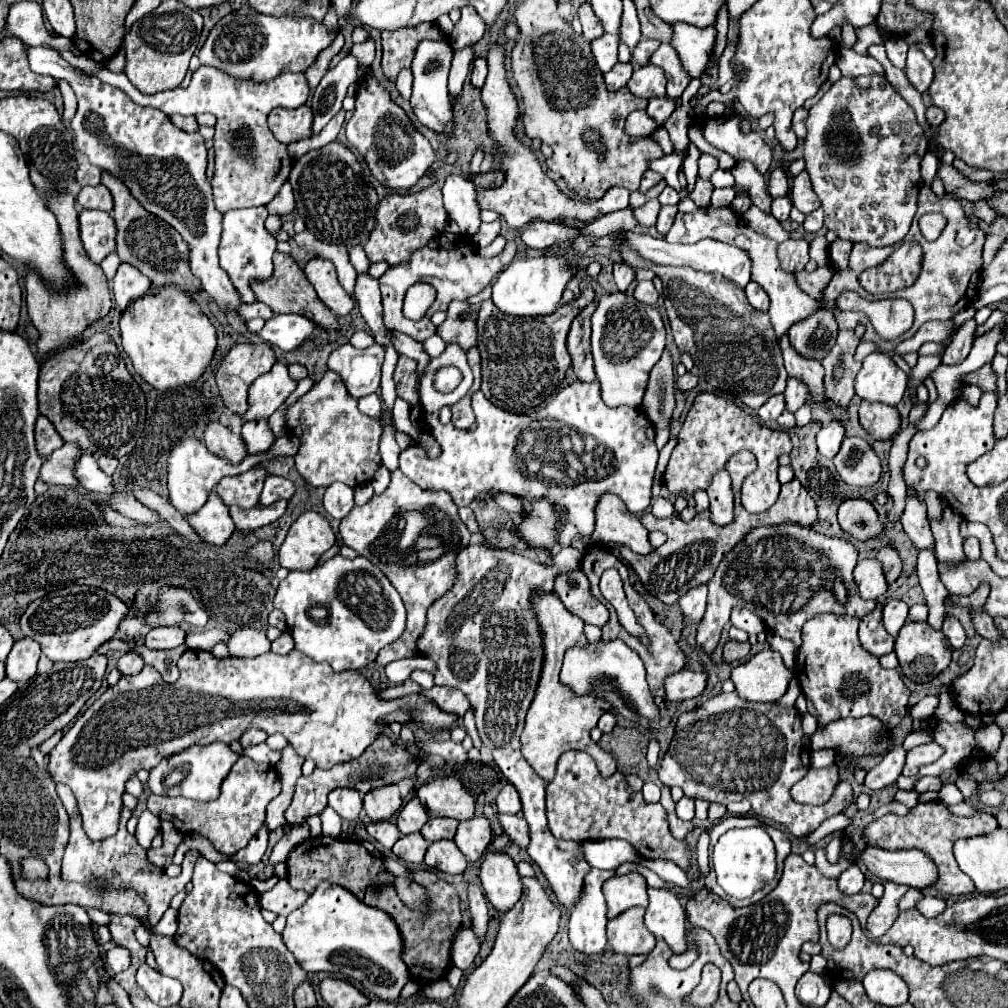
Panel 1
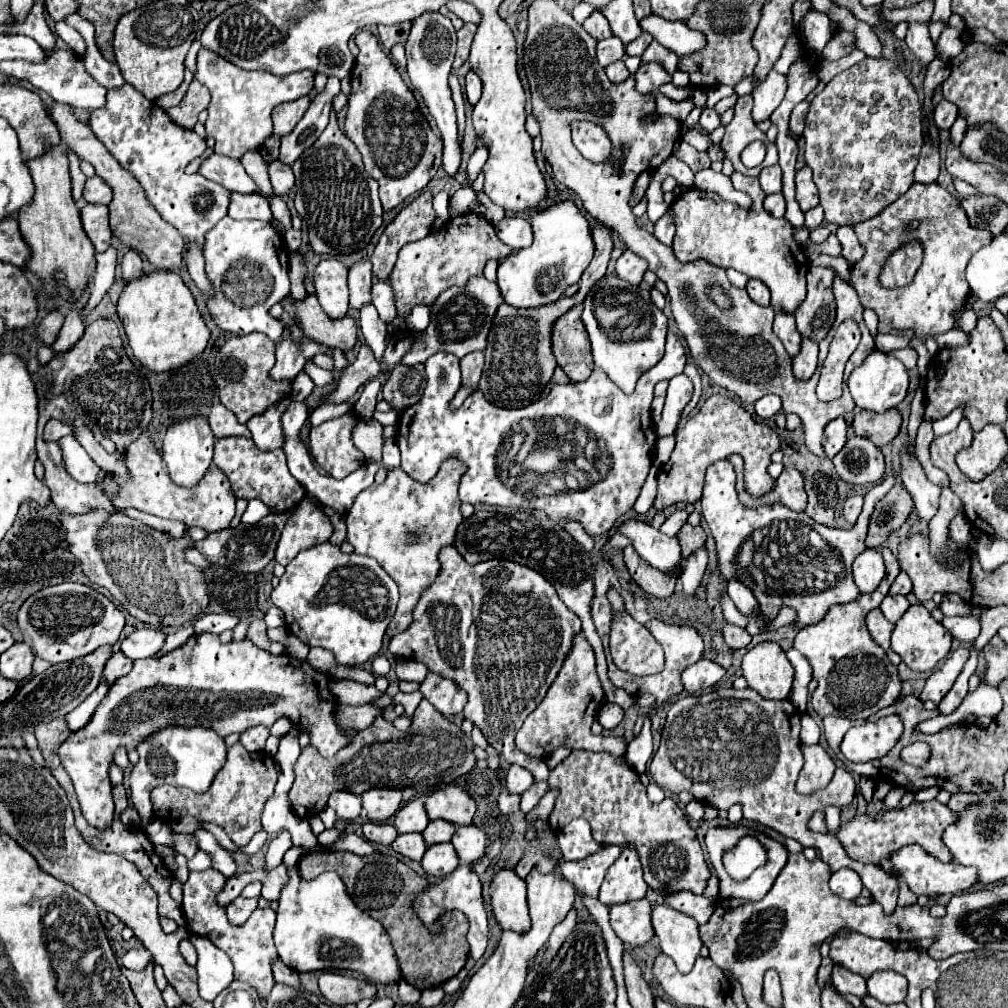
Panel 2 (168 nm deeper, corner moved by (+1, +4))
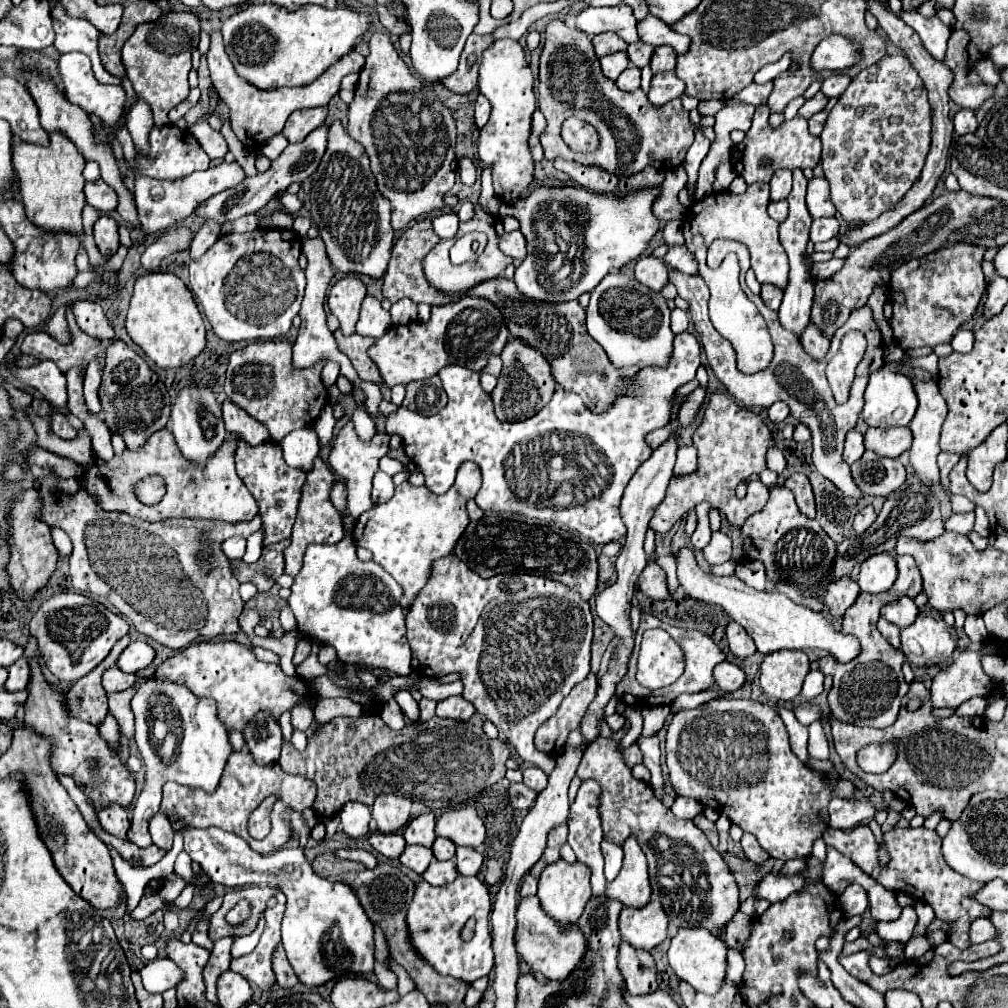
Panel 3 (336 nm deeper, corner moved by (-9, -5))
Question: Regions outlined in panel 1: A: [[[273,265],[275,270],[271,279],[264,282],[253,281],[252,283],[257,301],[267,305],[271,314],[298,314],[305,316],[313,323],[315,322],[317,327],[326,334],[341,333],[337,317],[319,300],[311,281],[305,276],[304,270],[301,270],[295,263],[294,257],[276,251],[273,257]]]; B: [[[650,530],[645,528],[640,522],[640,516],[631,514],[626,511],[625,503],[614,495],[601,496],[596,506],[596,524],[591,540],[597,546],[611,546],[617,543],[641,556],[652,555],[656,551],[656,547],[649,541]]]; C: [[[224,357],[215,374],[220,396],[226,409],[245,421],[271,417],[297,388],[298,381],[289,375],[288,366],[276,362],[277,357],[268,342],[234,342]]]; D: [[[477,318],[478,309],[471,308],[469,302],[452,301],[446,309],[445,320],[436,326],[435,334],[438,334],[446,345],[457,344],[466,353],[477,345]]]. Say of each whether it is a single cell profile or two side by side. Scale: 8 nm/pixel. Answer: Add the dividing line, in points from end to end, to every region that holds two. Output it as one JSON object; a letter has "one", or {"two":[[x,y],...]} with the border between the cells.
{"A":"one","B":"one","C":{"two":[[276,363],[262,373],[248,388],[249,395],[247,400],[249,406],[243,417]]},"D":"one"}

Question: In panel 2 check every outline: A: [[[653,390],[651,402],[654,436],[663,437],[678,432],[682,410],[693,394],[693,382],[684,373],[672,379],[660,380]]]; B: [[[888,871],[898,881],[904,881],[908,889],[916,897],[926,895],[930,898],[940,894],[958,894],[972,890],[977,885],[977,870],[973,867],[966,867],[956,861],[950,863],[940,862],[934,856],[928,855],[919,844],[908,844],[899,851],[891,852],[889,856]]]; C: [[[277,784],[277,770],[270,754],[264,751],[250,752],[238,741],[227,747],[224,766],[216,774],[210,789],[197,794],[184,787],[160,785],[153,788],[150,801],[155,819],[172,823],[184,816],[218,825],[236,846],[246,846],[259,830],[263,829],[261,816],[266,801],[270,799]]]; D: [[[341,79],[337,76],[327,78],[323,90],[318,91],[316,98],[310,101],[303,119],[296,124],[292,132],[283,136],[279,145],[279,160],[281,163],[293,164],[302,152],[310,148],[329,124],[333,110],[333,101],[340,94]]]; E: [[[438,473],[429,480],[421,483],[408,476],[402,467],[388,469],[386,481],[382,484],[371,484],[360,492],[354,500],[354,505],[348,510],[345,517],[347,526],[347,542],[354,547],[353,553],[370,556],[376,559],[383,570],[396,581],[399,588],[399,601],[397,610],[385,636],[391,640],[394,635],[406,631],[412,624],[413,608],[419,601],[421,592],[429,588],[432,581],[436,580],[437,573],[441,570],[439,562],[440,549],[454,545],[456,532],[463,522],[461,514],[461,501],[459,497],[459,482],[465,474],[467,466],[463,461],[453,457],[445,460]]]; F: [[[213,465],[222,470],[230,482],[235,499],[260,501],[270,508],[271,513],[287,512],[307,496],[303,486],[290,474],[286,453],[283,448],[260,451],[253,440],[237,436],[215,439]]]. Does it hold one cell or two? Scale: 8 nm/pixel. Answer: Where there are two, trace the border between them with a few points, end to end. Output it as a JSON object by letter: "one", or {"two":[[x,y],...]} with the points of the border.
{"A":{"two":[[669,379],[661,418],[653,425]]},"B":"one","C":"one","D":"one","E":"one","F":"one"}

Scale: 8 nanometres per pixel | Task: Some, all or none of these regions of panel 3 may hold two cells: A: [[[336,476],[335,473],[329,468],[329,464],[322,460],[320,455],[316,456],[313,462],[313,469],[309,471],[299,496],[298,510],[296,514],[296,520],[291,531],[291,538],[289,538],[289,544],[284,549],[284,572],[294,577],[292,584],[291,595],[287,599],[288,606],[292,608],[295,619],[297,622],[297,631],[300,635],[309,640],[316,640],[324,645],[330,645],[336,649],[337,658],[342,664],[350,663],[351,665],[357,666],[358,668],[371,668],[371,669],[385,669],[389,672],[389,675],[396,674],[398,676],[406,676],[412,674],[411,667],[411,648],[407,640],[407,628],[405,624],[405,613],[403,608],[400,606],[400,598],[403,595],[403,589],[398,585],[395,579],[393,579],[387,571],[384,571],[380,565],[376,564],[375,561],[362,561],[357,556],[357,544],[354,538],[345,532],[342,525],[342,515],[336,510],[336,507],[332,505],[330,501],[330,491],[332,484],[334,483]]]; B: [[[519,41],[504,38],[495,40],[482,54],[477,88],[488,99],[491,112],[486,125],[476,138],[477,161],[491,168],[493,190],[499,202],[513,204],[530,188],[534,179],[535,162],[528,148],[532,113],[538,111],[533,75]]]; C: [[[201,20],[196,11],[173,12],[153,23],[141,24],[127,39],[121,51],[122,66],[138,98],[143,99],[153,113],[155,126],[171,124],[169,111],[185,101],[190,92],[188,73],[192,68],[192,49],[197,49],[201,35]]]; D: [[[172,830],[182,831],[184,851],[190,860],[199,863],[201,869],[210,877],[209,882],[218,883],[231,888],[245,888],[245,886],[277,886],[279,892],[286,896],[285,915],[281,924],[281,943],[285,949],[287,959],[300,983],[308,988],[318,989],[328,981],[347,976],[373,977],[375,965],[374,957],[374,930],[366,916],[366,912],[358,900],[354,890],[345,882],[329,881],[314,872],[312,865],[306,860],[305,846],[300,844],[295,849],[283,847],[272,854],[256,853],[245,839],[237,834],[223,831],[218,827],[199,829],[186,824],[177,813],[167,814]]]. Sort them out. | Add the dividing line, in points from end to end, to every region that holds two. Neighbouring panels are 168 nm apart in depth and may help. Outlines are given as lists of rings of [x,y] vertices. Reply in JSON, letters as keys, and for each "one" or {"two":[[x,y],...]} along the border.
{"A":{"two":[[346,533],[336,542],[311,544],[304,551],[301,567],[295,578]]},"B":"one","C":"one","D":"one"}

